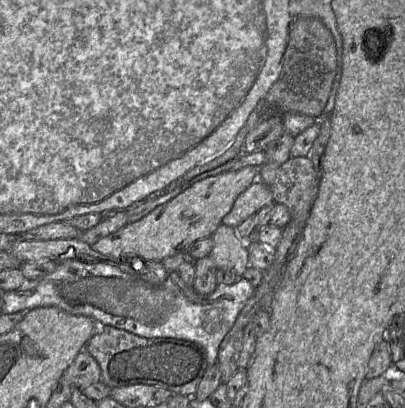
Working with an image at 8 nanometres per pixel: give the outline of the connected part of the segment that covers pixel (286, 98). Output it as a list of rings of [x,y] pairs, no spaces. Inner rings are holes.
[[[298,17],[290,25],[289,37],[277,81],[250,114],[234,143],[222,154],[188,171],[183,176],[183,186],[197,180],[198,175],[238,158],[244,153],[243,145],[247,133],[263,123],[283,124],[283,115],[286,113],[302,114],[317,119],[324,117],[324,109],[333,88],[337,68],[337,52],[332,33],[316,18]]]

